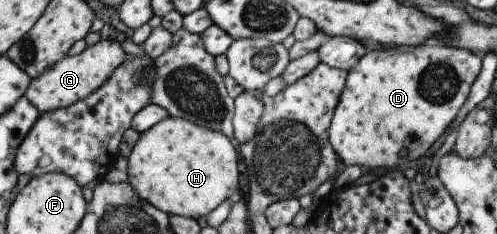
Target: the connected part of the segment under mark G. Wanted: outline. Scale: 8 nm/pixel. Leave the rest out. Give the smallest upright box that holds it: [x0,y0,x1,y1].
[24,40,125,113]

